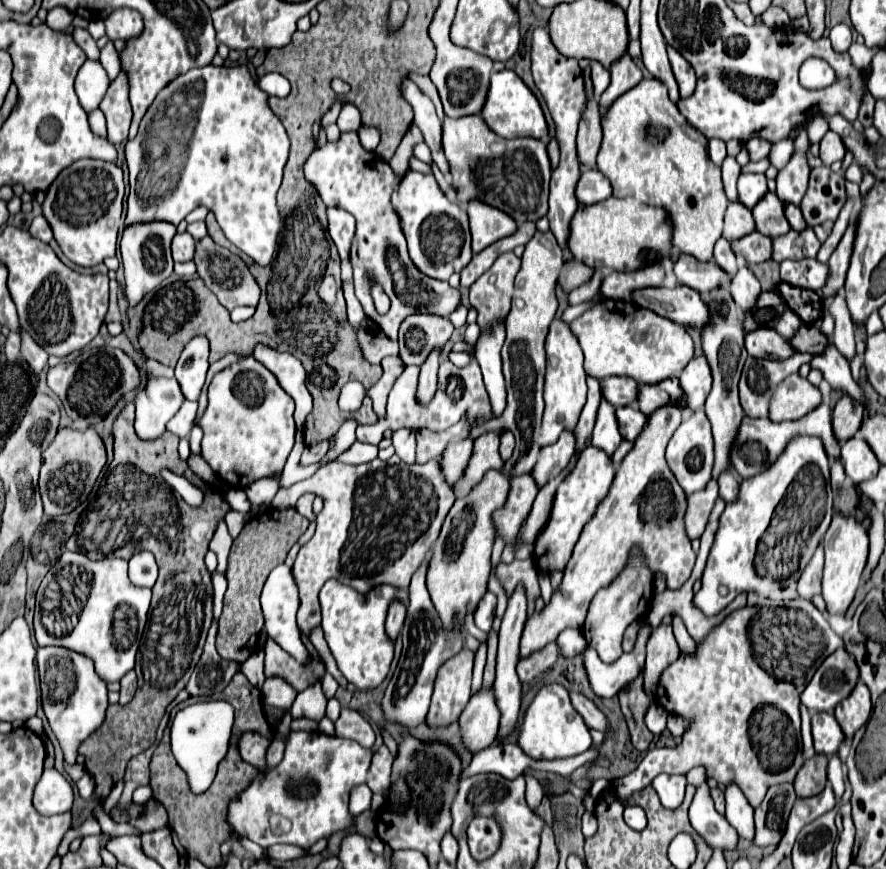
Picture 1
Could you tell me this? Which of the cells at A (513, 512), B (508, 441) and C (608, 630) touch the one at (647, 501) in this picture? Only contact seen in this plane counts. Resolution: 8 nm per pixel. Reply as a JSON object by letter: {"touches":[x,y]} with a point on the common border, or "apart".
{"A":"apart","B":"apart","C":{"touches":[617,577]}}

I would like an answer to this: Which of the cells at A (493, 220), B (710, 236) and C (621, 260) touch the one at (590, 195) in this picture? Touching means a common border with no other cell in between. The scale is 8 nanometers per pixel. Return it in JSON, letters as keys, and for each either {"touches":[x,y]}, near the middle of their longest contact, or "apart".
{"A":"apart","B":{"touches":[607,180]},"C":{"touches":[598,202]}}

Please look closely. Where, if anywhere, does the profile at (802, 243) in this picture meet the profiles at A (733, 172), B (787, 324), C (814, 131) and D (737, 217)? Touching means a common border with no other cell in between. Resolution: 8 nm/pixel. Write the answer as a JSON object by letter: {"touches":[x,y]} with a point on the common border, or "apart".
{"A":"apart","B":"apart","C":"apart","D":"apart"}

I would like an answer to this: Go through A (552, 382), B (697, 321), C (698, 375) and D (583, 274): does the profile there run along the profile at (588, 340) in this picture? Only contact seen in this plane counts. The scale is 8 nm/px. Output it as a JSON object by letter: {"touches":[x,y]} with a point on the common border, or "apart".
{"A":{"touches":[579,348]},"B":{"touches":[657,313]},"C":{"touches":[684,367]},"D":"apart"}

